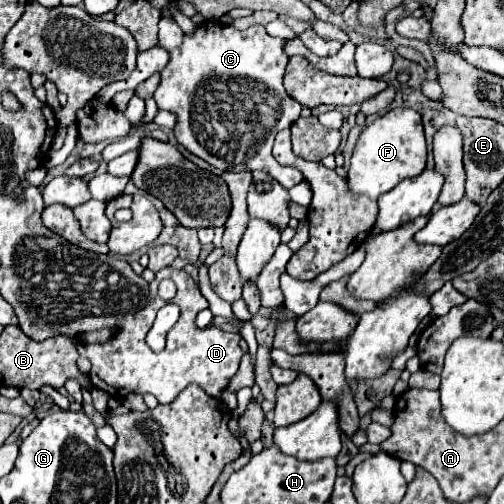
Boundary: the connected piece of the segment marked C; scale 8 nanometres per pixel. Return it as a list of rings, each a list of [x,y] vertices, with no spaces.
[[[163,16],[161,22],[159,22],[159,46],[169,52],[169,62],[167,62],[165,70],[161,72],[161,84],[159,84],[159,88],[155,90],[155,96],[153,96],[153,98],[155,98],[155,102],[157,102],[157,106],[159,106],[161,110],[169,110],[169,112],[177,114],[177,126],[175,126],[175,138],[177,138],[177,142],[179,142],[181,146],[185,146],[191,154],[199,156],[201,160],[209,162],[211,166],[215,166],[215,168],[219,168],[219,170],[223,170],[223,172],[255,172],[255,170],[263,170],[263,172],[267,172],[269,176],[273,176],[283,188],[291,188],[291,186],[295,186],[297,182],[301,182],[301,180],[303,180],[303,174],[301,174],[297,168],[281,166],[281,164],[273,158],[273,154],[271,154],[275,134],[277,134],[279,130],[289,128],[289,126],[299,118],[299,112],[301,112],[301,108],[303,108],[303,106],[301,106],[297,100],[293,100],[293,98],[285,92],[285,88],[283,88],[283,74],[285,74],[285,66],[287,66],[287,62],[289,62],[289,56],[285,54],[285,44],[287,44],[287,40],[269,36],[269,34],[265,32],[265,26],[251,26],[251,28],[247,28],[247,30],[237,30],[237,28],[233,28],[233,26],[229,26],[229,24],[219,24],[219,22],[207,22],[207,24],[199,26],[193,36],[187,36],[187,34],[181,32],[181,28],[179,28],[173,20],[169,20],[169,18]]]

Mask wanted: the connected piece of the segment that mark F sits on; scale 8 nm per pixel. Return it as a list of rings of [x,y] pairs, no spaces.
[[[397,108],[391,114],[393,122],[387,122],[387,114],[377,118],[369,128],[365,128],[357,140],[351,156],[351,166],[347,172],[347,184],[351,194],[367,196],[377,200],[381,194],[397,186],[405,178],[419,176],[425,170],[427,144],[423,134],[421,116],[411,108]]]

